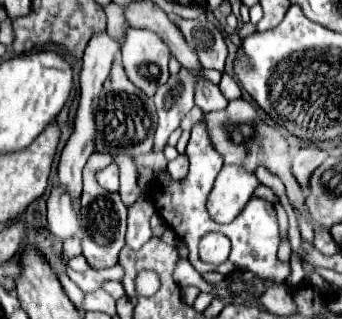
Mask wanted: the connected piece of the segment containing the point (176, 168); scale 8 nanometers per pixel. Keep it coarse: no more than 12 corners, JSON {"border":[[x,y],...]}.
{"border":[[186,155],[168,163],[174,181],[186,177]]}

